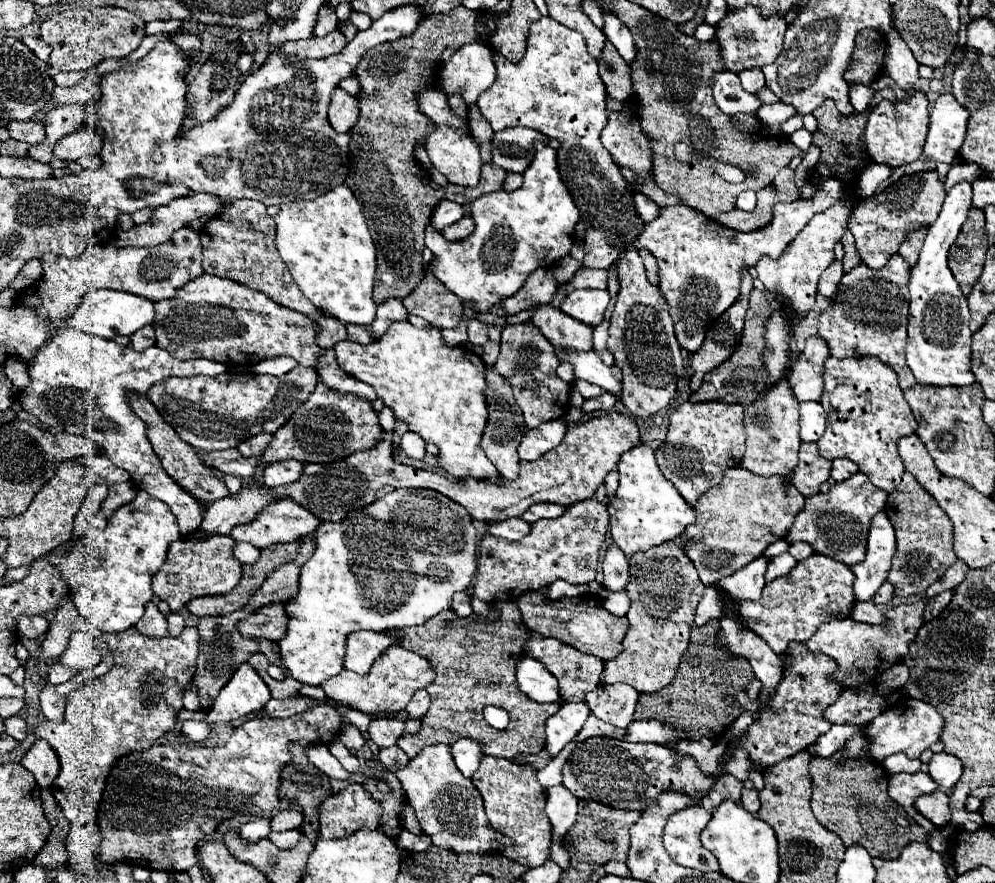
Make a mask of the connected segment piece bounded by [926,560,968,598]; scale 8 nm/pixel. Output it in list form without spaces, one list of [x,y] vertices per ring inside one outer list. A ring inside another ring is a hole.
[[[956,560],[956,562],[944,572],[944,576],[928,588],[926,598],[932,598],[932,596],[936,596],[936,594],[940,594],[940,592],[944,592],[944,590],[954,590],[954,588],[964,580],[966,572],[968,572],[968,566],[962,564],[962,560]]]

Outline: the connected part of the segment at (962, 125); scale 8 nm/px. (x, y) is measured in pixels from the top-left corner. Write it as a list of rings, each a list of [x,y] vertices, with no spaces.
[[[940,94],[930,114],[930,130],[922,154],[930,160],[952,164],[964,140],[969,117],[969,110],[958,106],[952,94]]]

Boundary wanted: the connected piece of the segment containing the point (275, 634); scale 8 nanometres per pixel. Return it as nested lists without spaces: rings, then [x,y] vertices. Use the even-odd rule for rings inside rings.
[[[282,602],[262,606],[246,620],[240,620],[236,624],[236,630],[246,638],[264,638],[270,642],[282,640],[282,634],[286,630],[286,612],[282,610]]]

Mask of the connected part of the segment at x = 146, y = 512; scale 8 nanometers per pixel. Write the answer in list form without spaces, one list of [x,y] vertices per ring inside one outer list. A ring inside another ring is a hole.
[[[138,490],[132,502],[120,506],[108,518],[104,530],[88,528],[84,536],[68,542],[66,554],[60,556],[52,550],[44,560],[50,562],[68,584],[70,598],[80,616],[102,632],[128,630],[144,616],[144,608],[154,596],[150,580],[164,564],[170,542],[178,540],[178,536],[178,524],[170,506]]]

